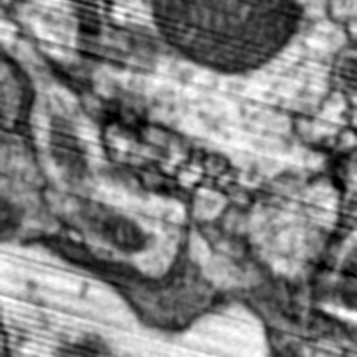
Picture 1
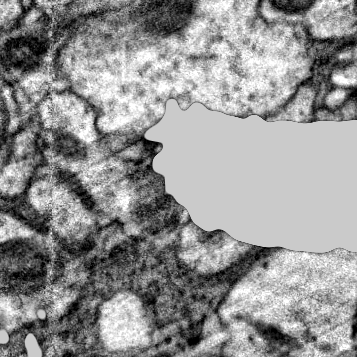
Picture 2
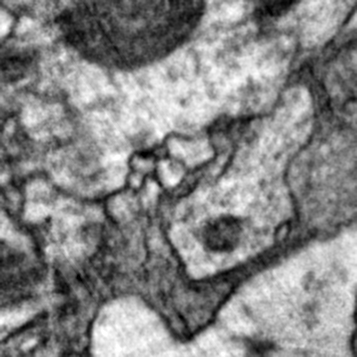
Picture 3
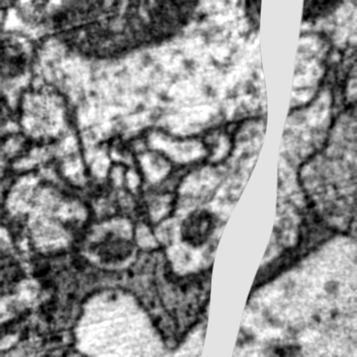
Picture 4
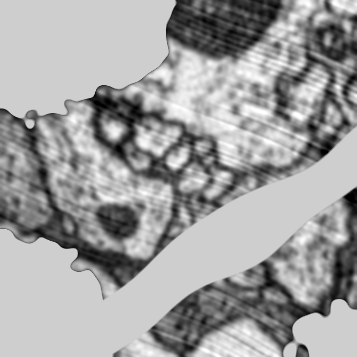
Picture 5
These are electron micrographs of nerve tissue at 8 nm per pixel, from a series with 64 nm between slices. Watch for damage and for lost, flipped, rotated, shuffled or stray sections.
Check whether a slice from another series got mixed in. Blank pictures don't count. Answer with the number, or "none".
none

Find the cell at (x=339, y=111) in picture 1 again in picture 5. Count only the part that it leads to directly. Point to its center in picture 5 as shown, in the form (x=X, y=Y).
(x=306, y=98)

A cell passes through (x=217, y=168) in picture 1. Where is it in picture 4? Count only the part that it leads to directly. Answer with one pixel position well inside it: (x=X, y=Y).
(x=124, y=156)

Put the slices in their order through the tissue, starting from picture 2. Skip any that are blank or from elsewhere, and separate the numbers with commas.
2, 4, 3, 5, 1

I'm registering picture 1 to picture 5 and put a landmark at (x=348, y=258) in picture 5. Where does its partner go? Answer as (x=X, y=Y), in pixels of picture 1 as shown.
(x=332, y=234)

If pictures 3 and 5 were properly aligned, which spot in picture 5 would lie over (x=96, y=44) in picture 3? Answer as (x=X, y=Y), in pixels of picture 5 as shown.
(x=248, y=25)

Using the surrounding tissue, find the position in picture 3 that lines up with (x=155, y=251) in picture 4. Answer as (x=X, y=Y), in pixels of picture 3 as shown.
(x=166, y=253)

